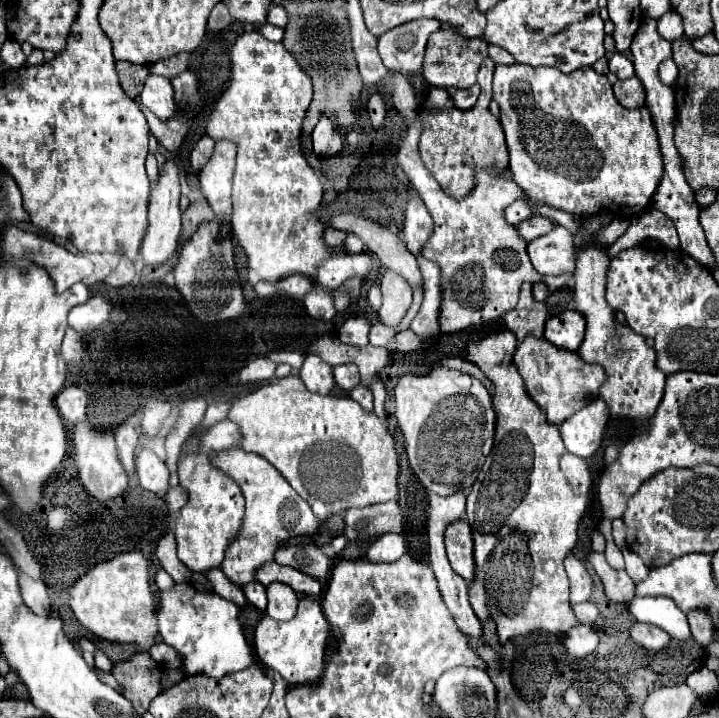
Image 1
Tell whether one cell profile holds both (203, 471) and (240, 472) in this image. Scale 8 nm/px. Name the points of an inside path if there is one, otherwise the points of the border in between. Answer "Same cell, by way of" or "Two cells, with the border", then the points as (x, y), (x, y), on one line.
Two cells, with the border (245, 500), (238, 484), (233, 482), (229, 475), (220, 471), (220, 469), (216, 469), (211, 464), (211, 459), (209, 458), (211, 452), (239, 448)

